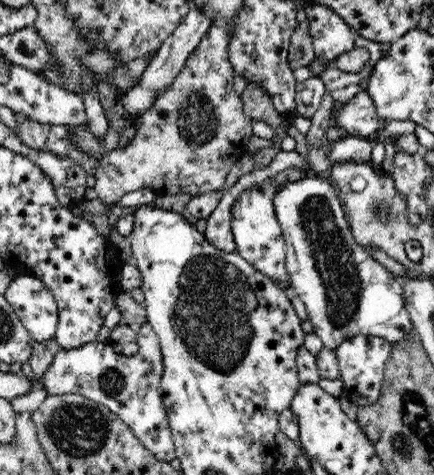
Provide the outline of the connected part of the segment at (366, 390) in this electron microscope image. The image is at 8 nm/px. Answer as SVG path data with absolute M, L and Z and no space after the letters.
M358 334L342 342L334 351L343 381L343 394L360 407L376 402L384 382L385 364L390 356L391 342L379 336Z

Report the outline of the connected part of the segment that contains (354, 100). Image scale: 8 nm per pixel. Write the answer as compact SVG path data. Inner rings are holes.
M367 91L359 92L350 97L347 103L338 104L334 110L334 121L338 129L342 128L348 135L375 137L378 130L384 125L378 121L374 103L370 100Z

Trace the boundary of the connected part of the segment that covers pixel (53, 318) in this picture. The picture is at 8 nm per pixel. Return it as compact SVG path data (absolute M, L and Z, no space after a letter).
M18 269L4 295L34 341L55 338L59 308L52 291L41 280Z

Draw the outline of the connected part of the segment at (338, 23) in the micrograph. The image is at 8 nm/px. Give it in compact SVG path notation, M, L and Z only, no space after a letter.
M307 5L305 14L316 58L325 58L330 63L344 52L364 48L370 54L367 63L370 67L388 54L388 43L376 43L358 36L331 8Z

